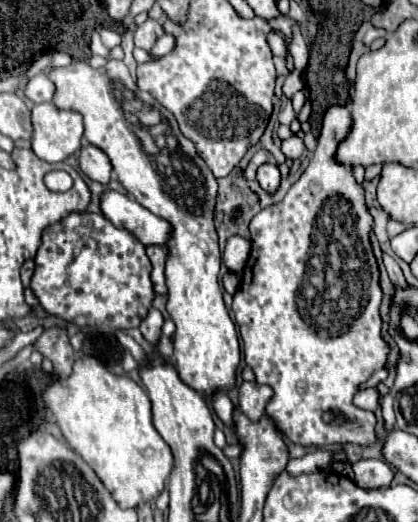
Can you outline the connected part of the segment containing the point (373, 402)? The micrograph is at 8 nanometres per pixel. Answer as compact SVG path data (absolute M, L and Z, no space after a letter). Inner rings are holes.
M375 388L355 394L355 406L363 410L375 410L379 406L379 392Z

